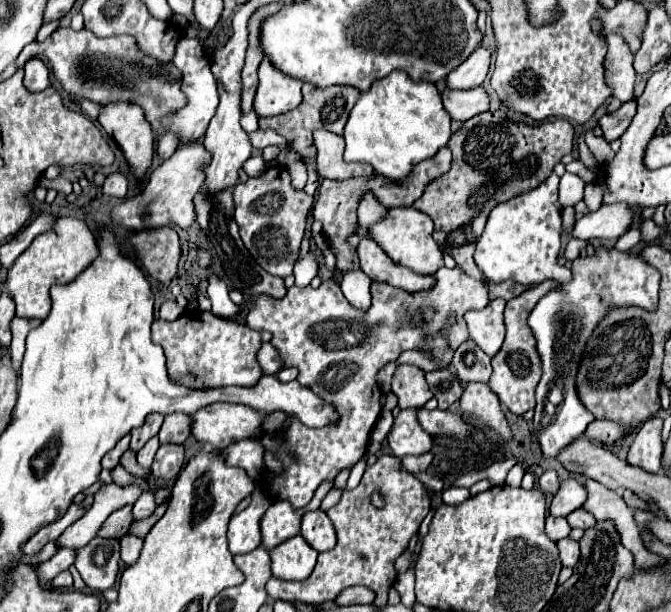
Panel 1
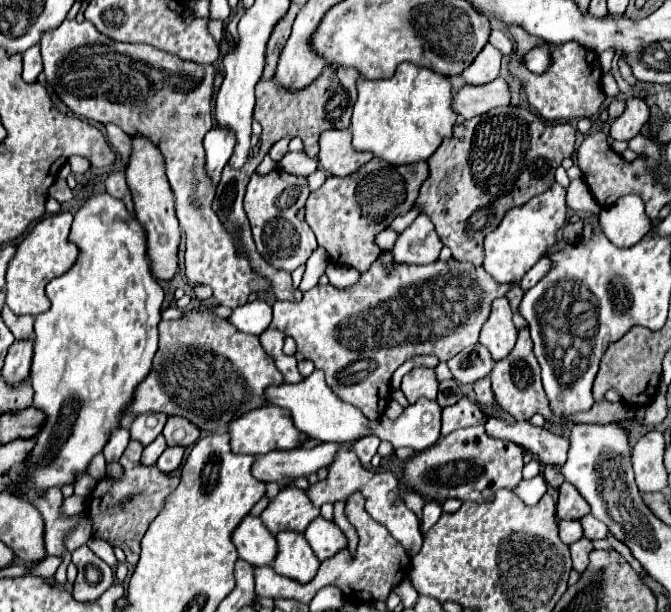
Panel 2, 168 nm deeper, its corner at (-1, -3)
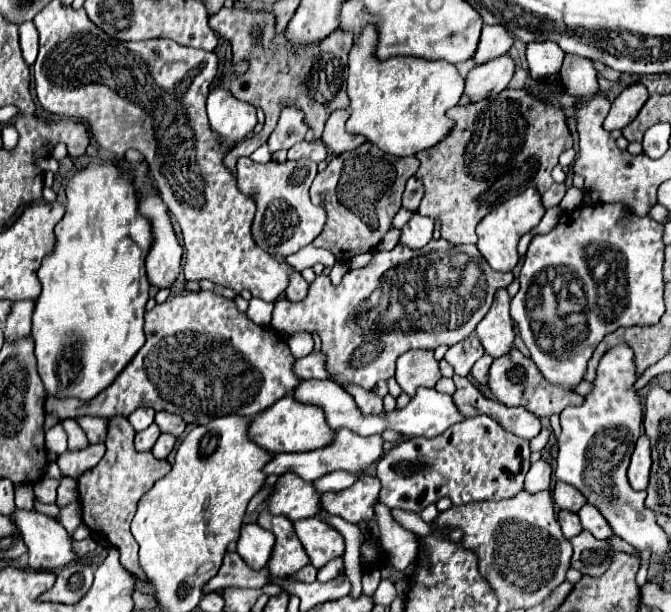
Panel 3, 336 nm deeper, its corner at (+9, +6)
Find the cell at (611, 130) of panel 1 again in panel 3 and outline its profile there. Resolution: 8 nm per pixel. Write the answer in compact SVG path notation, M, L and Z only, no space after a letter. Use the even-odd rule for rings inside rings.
M632 84L628 86L614 102L612 108L604 120L604 128L608 132L612 130L622 130L626 124L630 124L638 110L644 106L644 102L648 100L648 92L642 84Z

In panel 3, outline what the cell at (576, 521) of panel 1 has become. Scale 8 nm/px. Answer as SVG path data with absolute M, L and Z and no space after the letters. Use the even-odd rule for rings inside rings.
M584 504L580 510L578 510L578 518L582 522L582 528L588 530L594 538L598 540L606 540L612 536L612 530L608 526L608 522L602 518L602 514L590 506L590 504Z

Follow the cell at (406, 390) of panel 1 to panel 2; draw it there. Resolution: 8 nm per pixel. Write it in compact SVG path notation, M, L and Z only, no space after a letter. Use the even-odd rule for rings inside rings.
M416 367L408 371L402 379L402 393L406 395L408 403L416 403L420 397L436 399L438 395L438 379L436 371L430 367Z

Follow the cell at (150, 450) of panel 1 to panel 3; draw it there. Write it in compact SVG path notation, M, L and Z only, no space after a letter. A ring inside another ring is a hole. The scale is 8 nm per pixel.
M150 424L146 430L142 430L142 432L136 434L136 438L134 438L134 442L136 442L136 450L138 450L138 452L152 450L154 442L158 440L158 436L160 436L160 428L158 428L156 424Z

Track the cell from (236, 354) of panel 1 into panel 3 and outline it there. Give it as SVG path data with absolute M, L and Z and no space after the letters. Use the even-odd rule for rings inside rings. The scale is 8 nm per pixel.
M188 292L172 296L170 300L156 304L150 312L144 314L144 332L146 344L138 350L132 362L118 374L114 384L110 384L98 398L90 402L78 402L78 398L52 398L46 396L44 412L62 420L84 418L84 416L130 416L140 406L150 406L154 410L166 410L182 416L188 424L206 424L216 416L254 416L276 400L286 396L288 390L294 390L294 384L300 378L290 370L294 356L288 350L286 340L282 340L272 328L258 326L250 322L242 312L236 310L234 302L212 292Z

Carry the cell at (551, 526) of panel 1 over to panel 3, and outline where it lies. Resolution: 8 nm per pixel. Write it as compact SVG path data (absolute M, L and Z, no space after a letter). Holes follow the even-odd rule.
M560 510L558 512L558 524L562 528L562 534L566 538L574 538L578 532L582 532L582 526L578 522L578 516L574 512L566 512L566 510Z

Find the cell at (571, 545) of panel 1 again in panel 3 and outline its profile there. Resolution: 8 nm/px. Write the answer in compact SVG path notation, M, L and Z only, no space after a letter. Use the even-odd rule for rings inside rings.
M580 532L570 542L574 546L572 568L590 576L604 574L608 568L608 552L612 558L612 550L608 550L606 540L596 540L590 532Z

